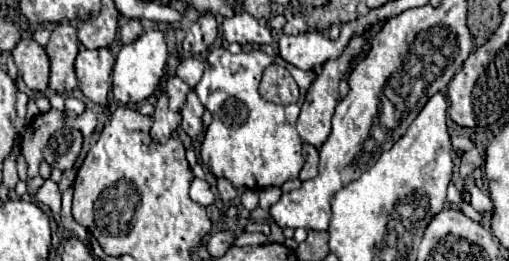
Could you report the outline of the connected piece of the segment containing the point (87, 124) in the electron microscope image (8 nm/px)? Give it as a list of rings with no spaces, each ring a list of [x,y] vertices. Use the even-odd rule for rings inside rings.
[[[86,109],[82,115],[78,115],[75,119],[68,118],[67,120],[68,125],[73,129],[82,131],[84,137],[90,135],[90,133],[94,131],[94,127],[96,127],[96,115],[94,115],[90,109]]]

